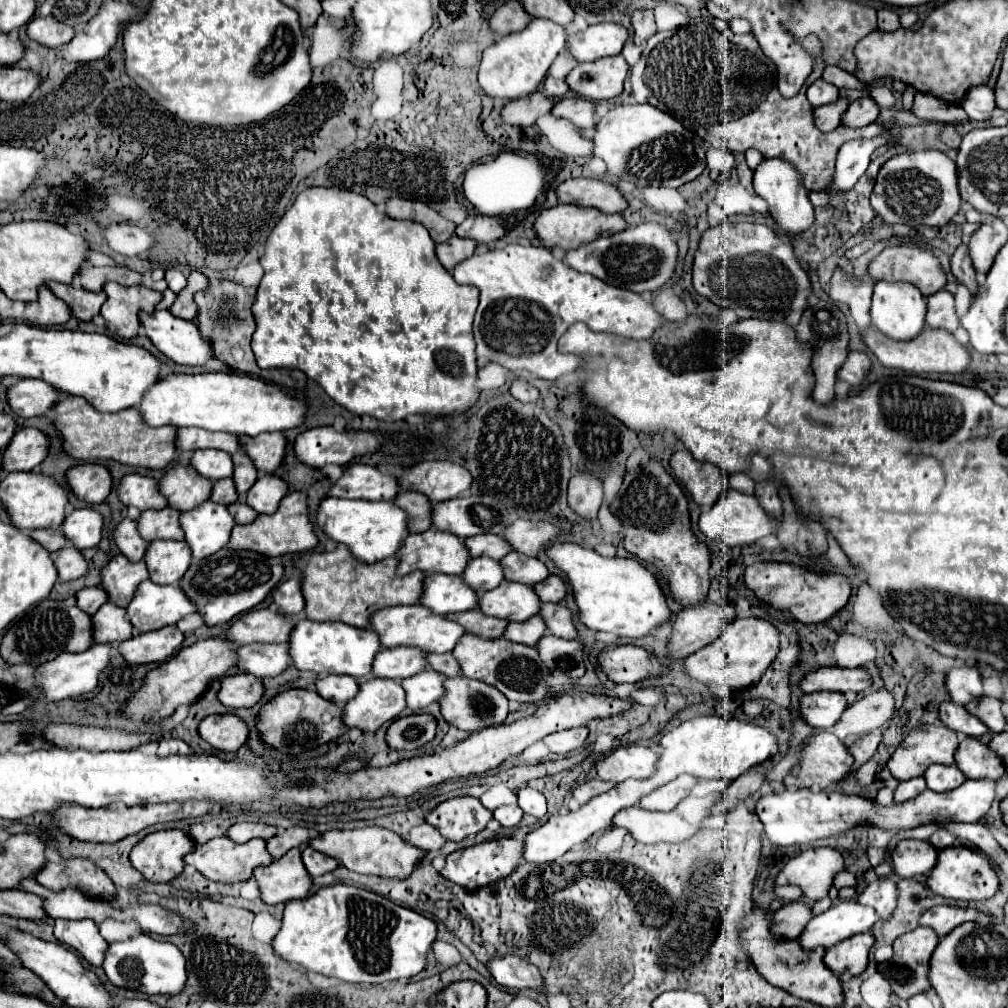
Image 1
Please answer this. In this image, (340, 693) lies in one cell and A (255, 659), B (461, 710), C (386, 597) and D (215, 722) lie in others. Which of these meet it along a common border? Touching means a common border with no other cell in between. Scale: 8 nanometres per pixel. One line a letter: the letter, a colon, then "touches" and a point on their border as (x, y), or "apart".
A: apart
B: apart
C: apart
D: apart

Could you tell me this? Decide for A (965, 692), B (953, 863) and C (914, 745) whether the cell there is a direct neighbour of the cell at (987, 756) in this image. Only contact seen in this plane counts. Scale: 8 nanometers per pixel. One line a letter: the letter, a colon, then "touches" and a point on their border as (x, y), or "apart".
A: apart
B: apart
C: touches (955, 750)

